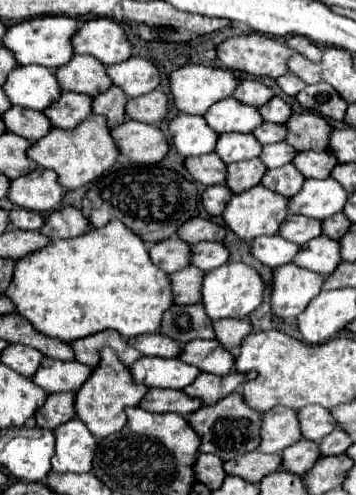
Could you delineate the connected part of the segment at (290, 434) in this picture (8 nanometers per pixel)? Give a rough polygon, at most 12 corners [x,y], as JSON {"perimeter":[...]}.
{"perimeter":[[294,409],[262,413],[262,453],[302,439]]}

